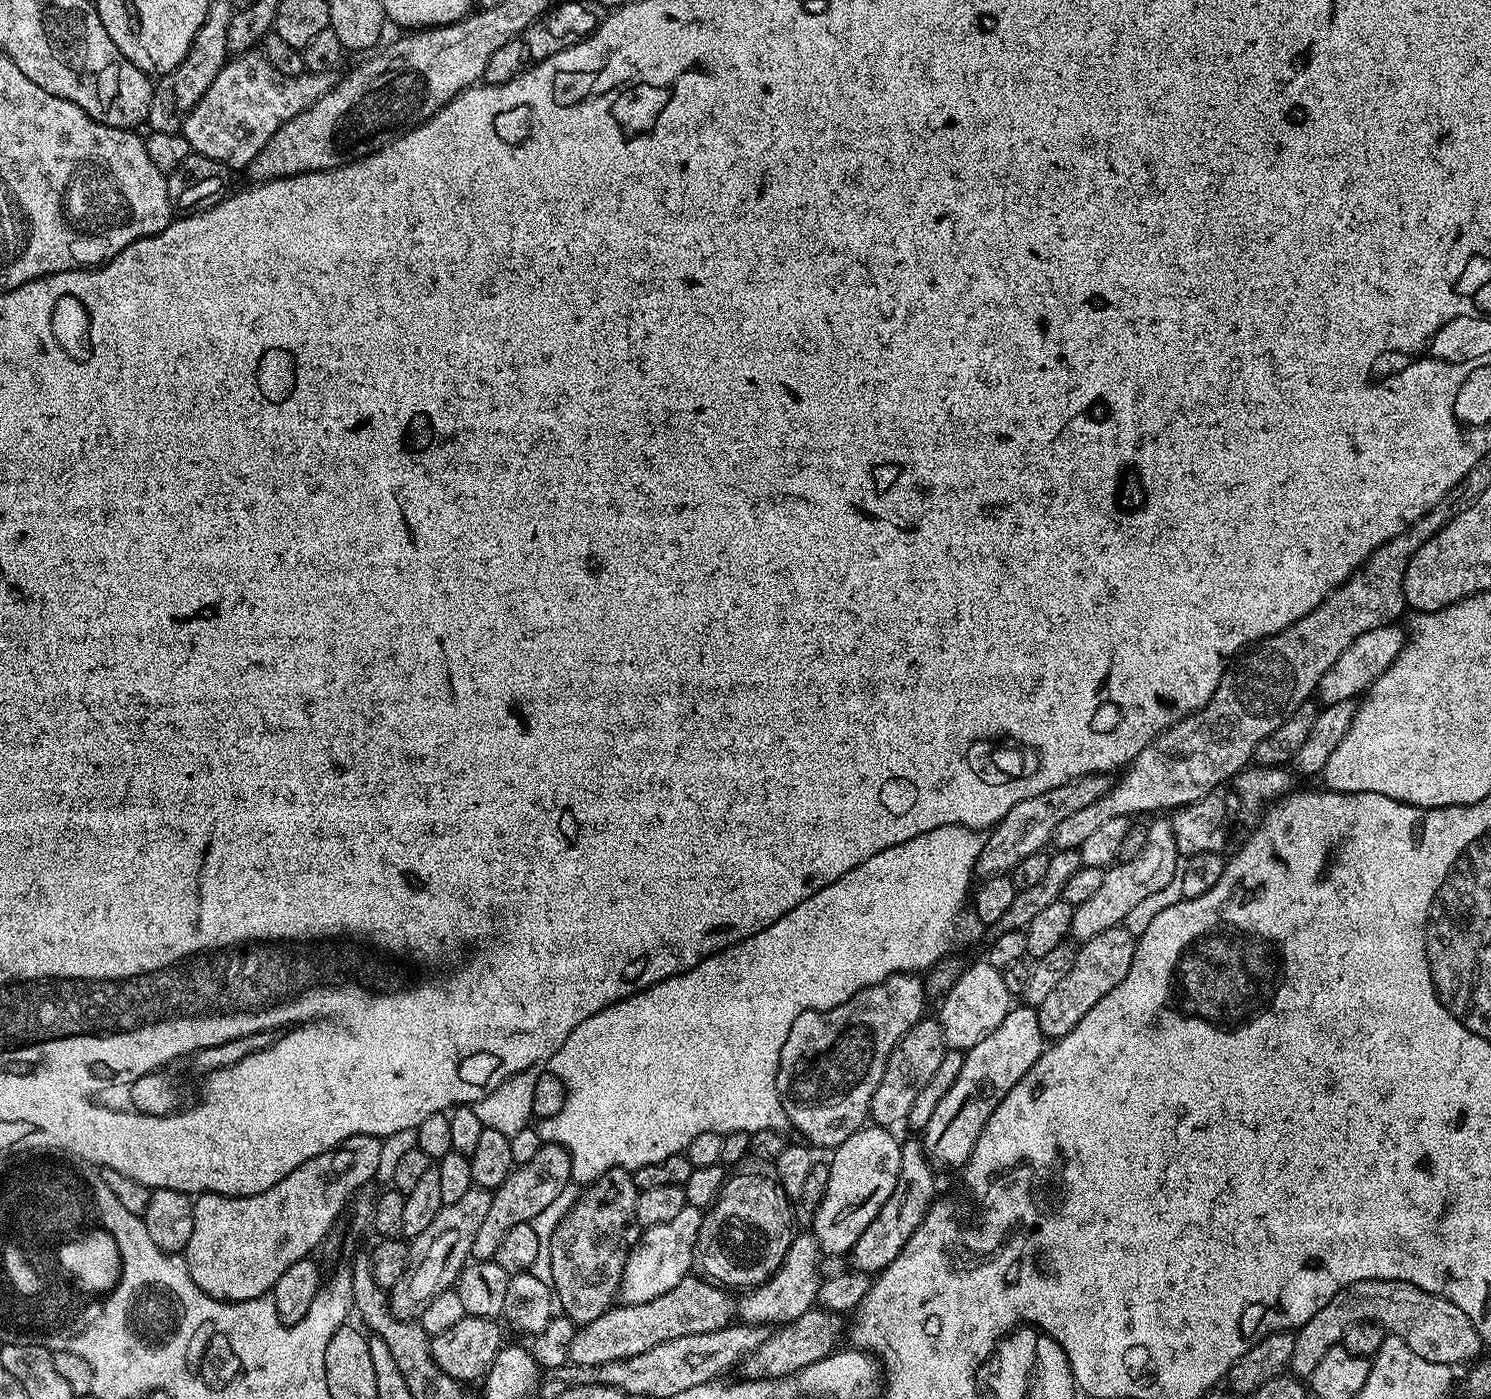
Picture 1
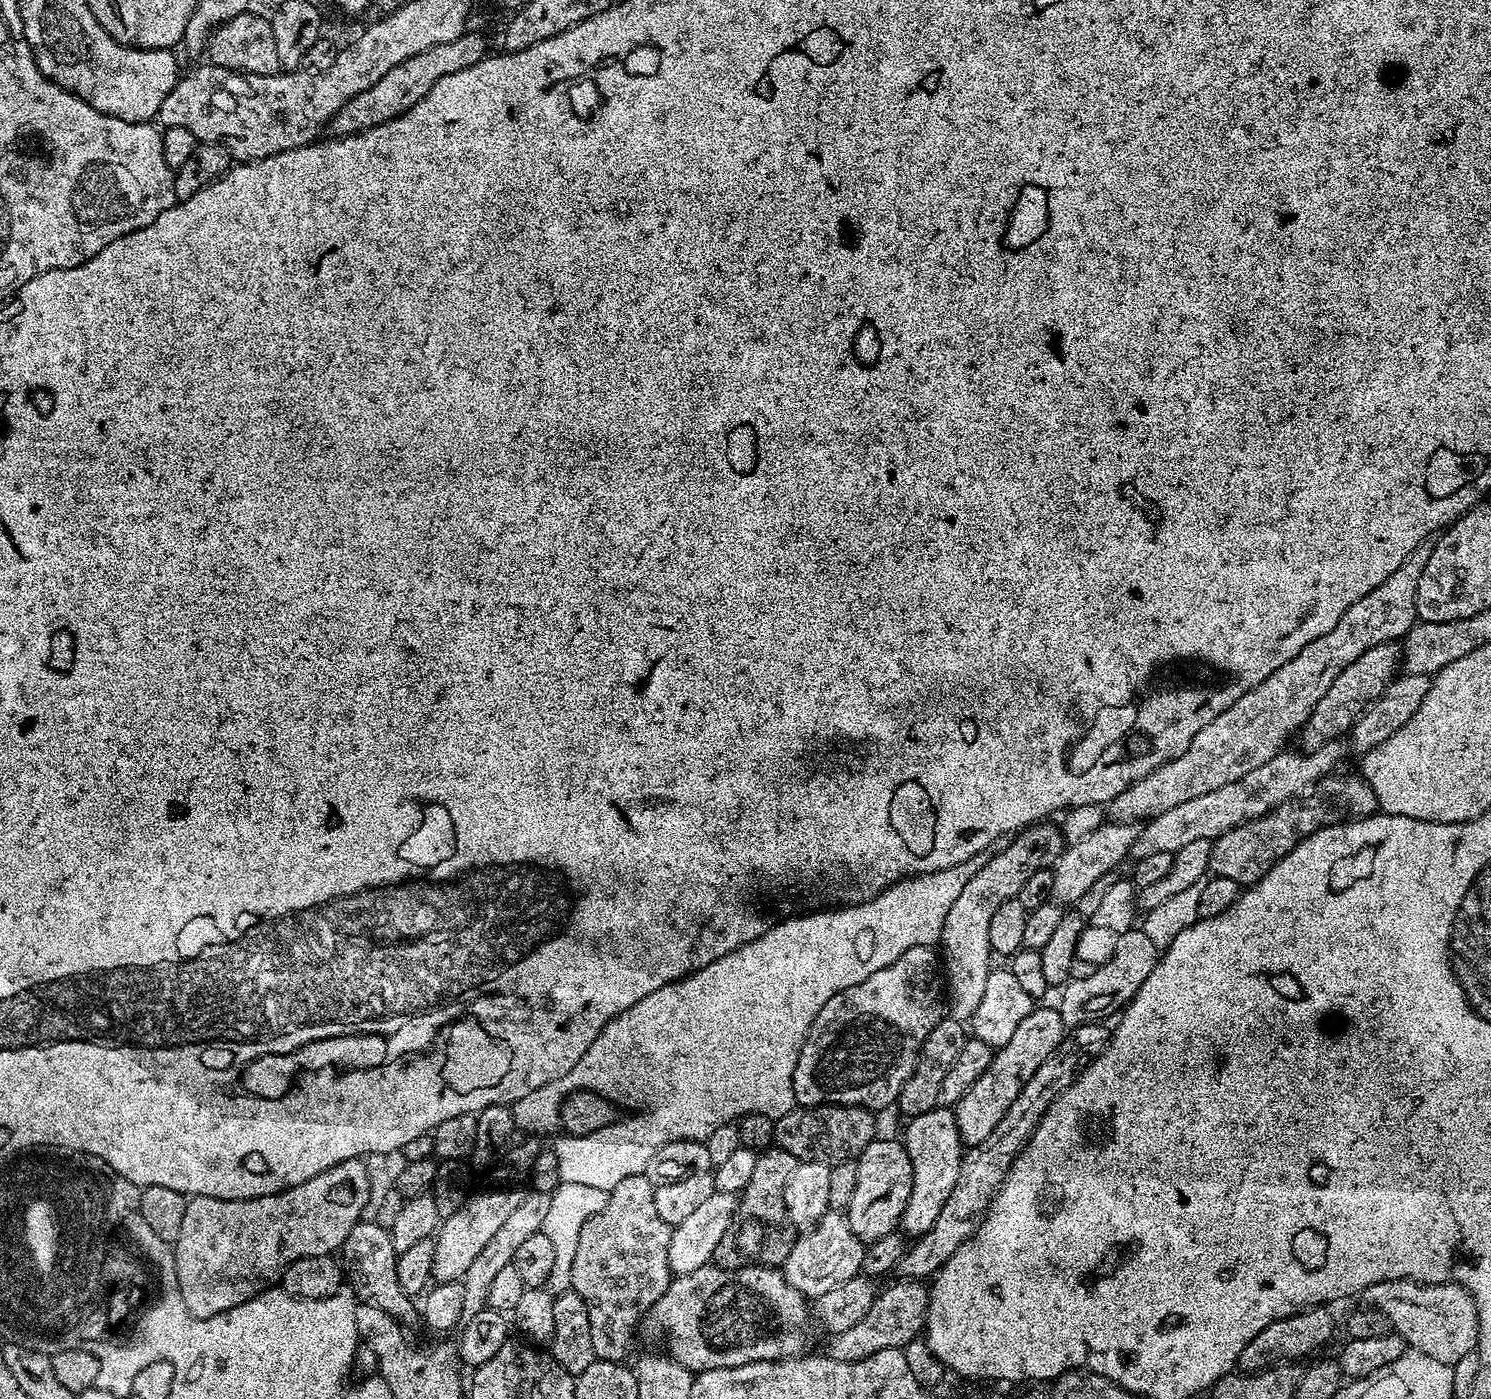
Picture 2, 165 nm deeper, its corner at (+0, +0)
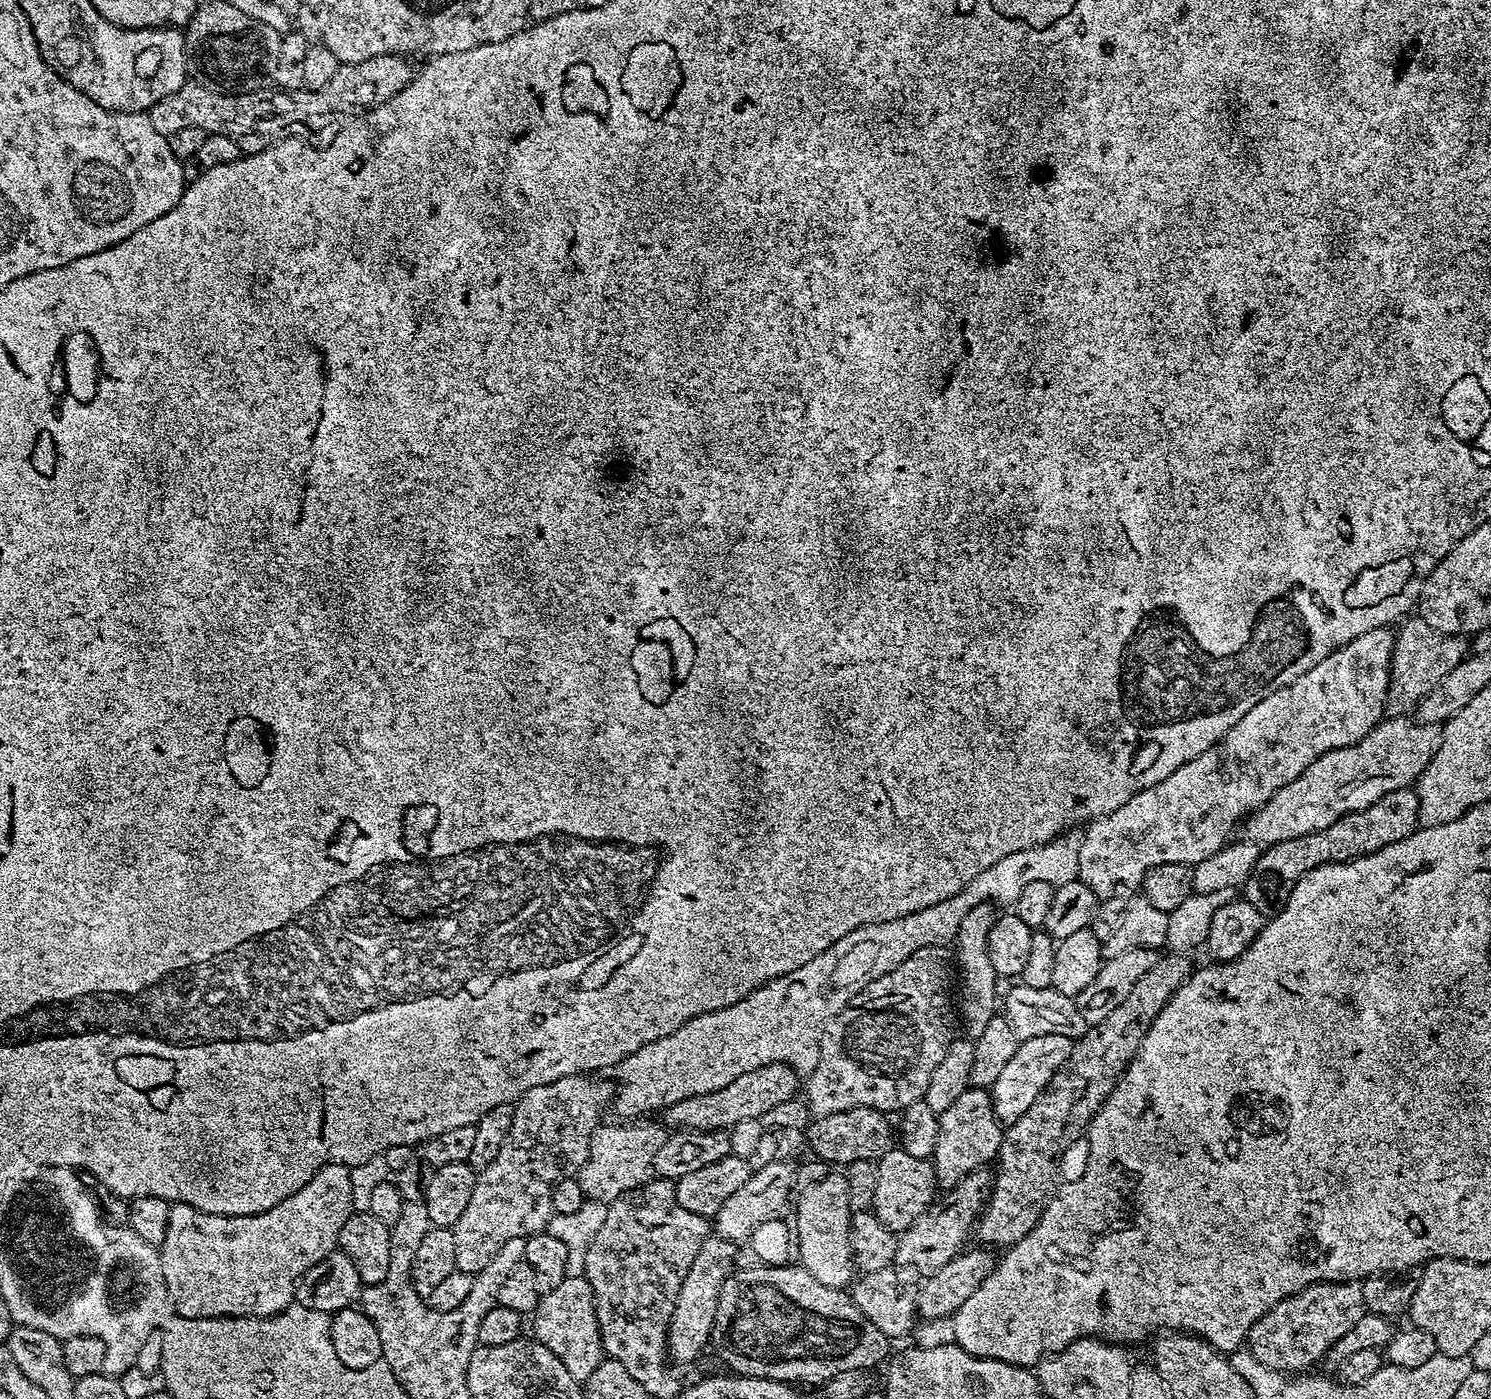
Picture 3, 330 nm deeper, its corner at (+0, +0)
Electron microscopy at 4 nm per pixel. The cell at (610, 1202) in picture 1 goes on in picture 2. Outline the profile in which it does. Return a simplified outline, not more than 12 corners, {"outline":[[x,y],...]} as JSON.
{"outline":[[644,1175],[582,1226],[570,1270],[597,1360],[666,1294],[673,1225]]}

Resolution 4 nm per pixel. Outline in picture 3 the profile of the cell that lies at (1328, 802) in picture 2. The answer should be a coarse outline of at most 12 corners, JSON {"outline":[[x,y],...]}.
{"outline":[[1407,787],[1326,830],[1269,844],[1243,899],[1275,913],[1315,868],[1413,835]]}

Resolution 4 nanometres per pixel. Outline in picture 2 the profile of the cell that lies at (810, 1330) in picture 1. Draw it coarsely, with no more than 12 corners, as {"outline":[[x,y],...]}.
{"outline":[[900,1278],[877,1291],[826,1354],[858,1362],[903,1350],[923,1333],[929,1289]]}

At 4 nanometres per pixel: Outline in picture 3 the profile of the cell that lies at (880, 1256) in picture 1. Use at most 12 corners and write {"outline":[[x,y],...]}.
{"outline":[[968,1087],[938,1115],[931,1161],[947,1190],[995,1161],[1005,1125]]}

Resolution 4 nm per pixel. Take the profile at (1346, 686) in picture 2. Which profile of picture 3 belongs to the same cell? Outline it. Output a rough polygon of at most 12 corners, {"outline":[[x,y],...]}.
{"outline":[[1423,615],[1396,632],[1390,696],[1415,709],[1466,659]]}

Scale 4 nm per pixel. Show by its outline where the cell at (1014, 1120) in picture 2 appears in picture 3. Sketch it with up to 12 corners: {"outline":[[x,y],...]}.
{"outline":[[1157,955],[1005,1127],[974,1230],[1011,1247],[1194,971]]}

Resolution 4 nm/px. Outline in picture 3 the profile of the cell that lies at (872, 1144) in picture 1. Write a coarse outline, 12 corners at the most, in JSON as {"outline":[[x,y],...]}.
{"outline":[[896,1146],[871,1211],[902,1233],[938,1196],[935,1166]]}

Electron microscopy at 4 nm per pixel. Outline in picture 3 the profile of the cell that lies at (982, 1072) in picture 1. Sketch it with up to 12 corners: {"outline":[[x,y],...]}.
{"outline":[[1062,1034],[1020,1041],[991,1086],[994,1114],[1018,1122],[1070,1058]]}

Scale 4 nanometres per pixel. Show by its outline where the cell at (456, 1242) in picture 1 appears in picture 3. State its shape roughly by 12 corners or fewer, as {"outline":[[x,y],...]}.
{"outline":[[611,1079],[515,1101],[454,1234],[456,1271],[547,1229],[586,1162]]}

